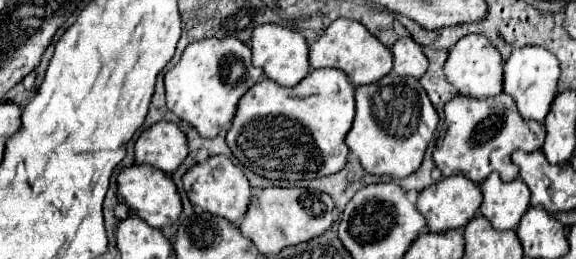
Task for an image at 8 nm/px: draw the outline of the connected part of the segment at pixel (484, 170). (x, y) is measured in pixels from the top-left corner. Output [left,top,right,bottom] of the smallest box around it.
[433,96,541,184]

